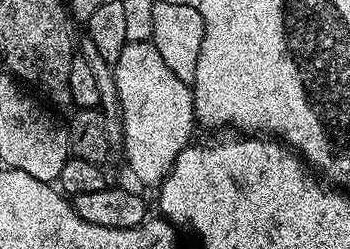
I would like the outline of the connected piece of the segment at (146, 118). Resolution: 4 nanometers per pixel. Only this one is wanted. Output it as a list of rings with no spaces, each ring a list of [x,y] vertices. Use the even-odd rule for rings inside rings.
[[[150,40],[127,42],[120,50],[120,58],[113,64],[116,94],[120,102],[120,133],[126,143],[126,156],[130,162],[130,172],[142,184],[161,185],[167,174],[178,161],[178,155],[191,143],[196,121],[194,119],[194,93],[185,80],[176,78],[168,70],[168,62],[160,56],[160,50]]]

